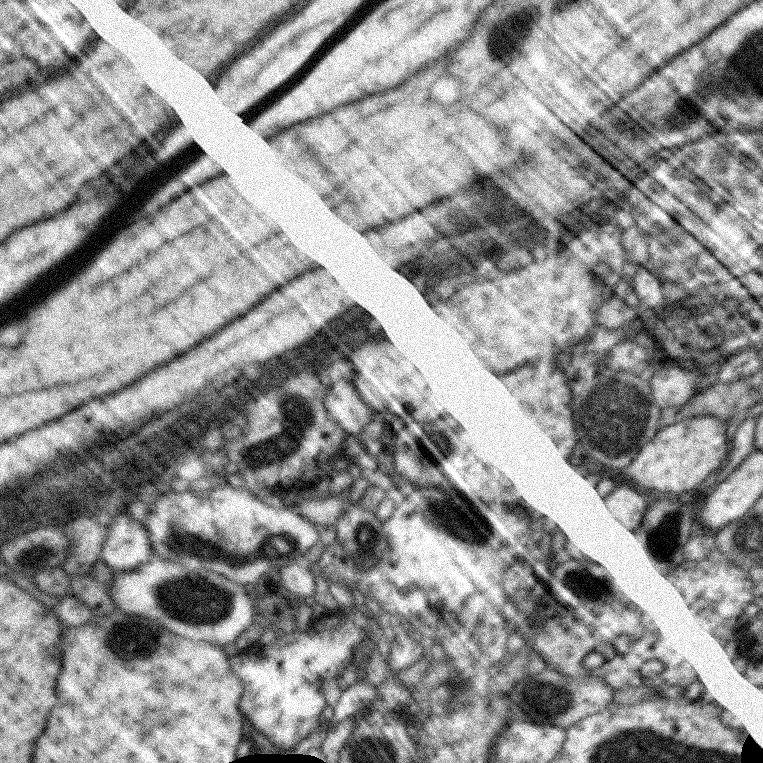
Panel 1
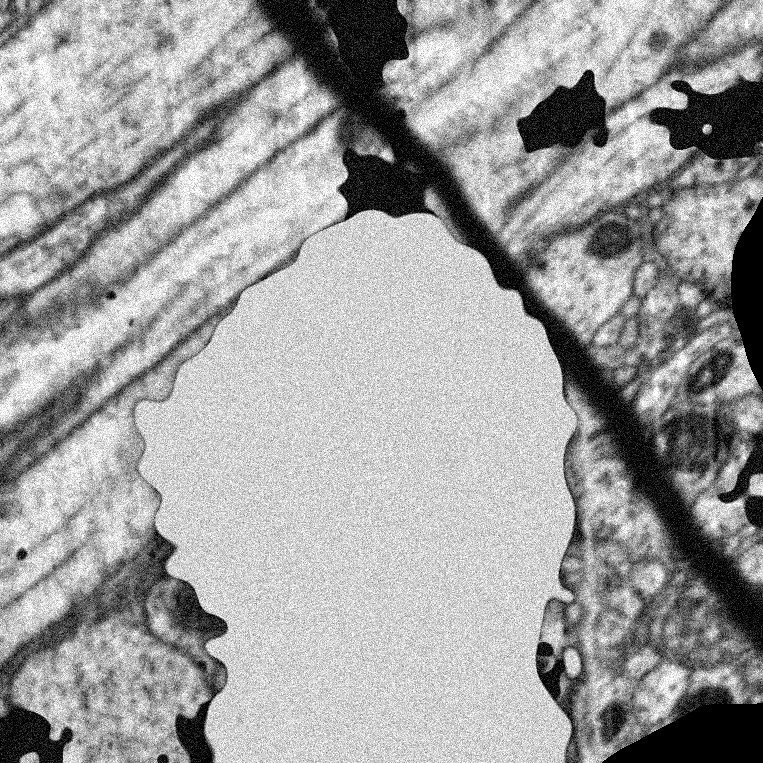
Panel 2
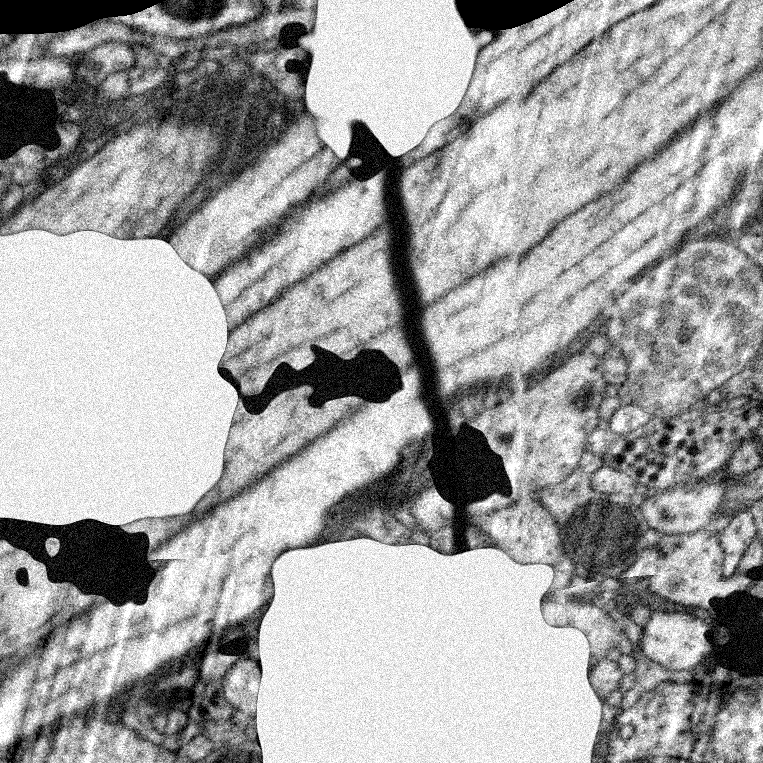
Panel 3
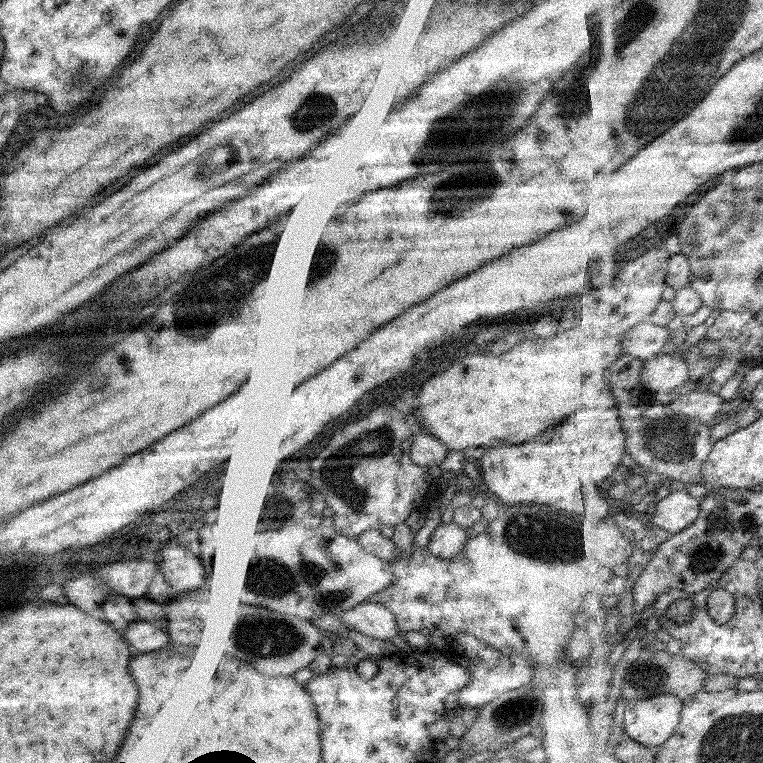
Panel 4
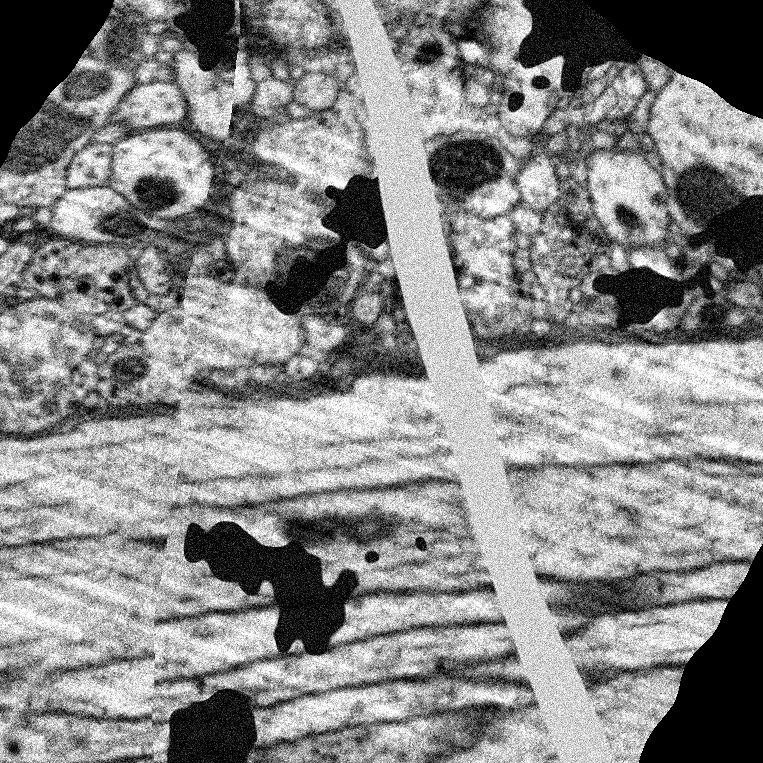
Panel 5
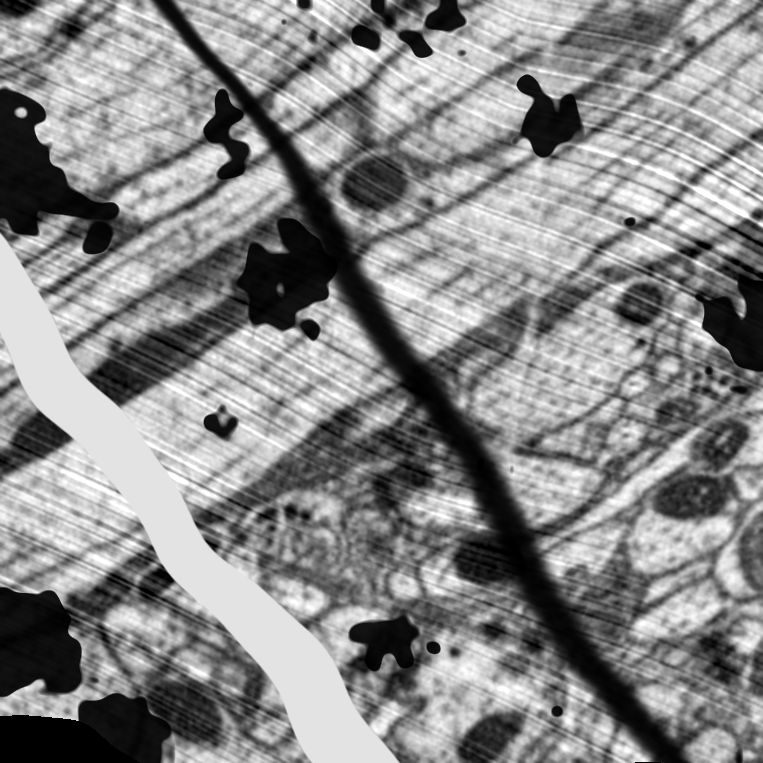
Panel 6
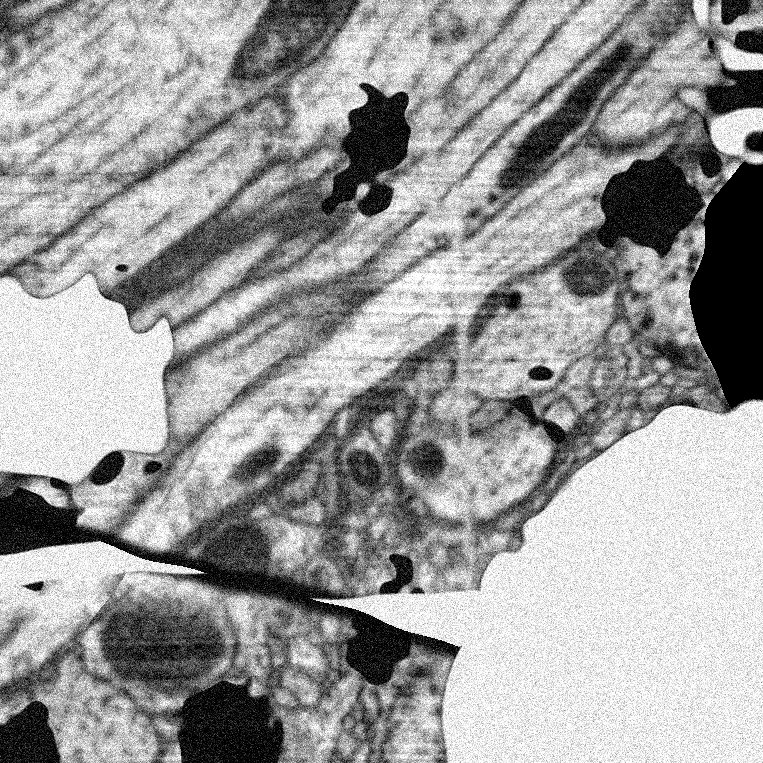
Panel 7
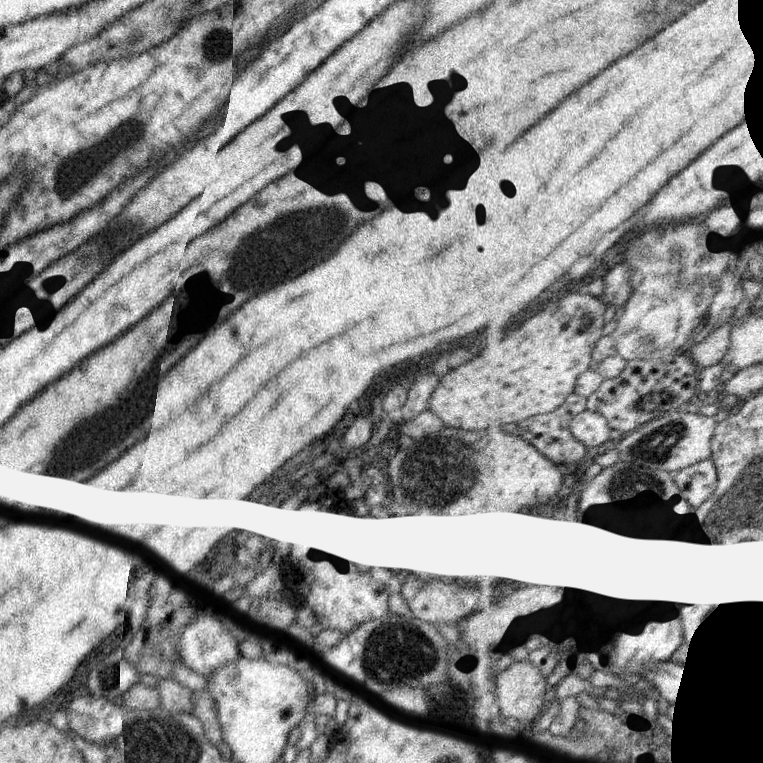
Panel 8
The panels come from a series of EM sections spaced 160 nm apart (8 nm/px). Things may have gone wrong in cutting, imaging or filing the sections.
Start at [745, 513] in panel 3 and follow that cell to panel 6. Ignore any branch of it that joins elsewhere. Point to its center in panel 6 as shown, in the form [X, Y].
[752, 486]

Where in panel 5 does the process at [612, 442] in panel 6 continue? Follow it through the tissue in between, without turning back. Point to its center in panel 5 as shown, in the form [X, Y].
[151, 274]

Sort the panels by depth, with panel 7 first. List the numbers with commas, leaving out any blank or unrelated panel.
7, 2, 6, 8, 5, 3, 1, 4

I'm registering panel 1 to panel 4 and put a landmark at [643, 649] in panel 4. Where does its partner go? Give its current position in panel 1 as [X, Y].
[532, 667]

